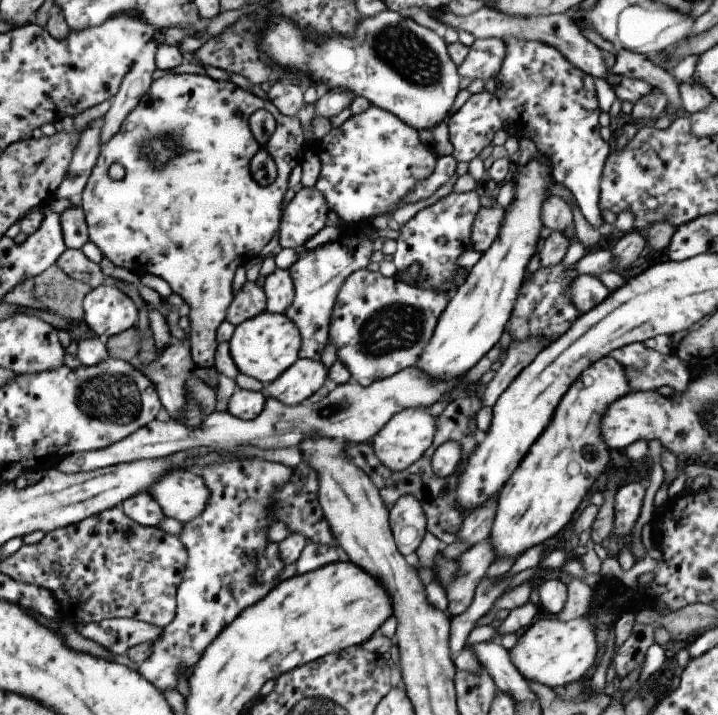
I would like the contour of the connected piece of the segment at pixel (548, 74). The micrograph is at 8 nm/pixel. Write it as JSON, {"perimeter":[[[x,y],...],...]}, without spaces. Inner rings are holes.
{"perimeter":[[[506,36],[502,40],[505,43],[505,58],[500,73],[495,77],[496,94],[483,91],[470,96],[466,104],[446,120],[449,142],[453,147],[451,156],[457,164],[469,164],[491,146],[496,132],[503,130],[506,122],[511,122],[517,138],[522,130],[528,132],[528,138],[534,142],[539,154],[550,162],[553,182],[564,185],[574,195],[586,221],[598,229],[604,222],[599,204],[600,184],[611,149],[600,137],[601,110],[597,100],[595,79],[573,66],[572,62],[569,62],[556,48],[544,42],[528,41],[514,36]]]}

